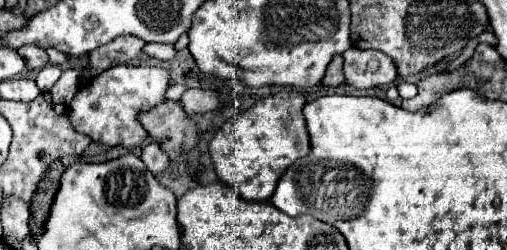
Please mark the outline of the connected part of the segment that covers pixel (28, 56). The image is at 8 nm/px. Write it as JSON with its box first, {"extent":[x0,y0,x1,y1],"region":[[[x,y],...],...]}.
{"extent":[16,44,48,68],"region":[[[30,44],[30,46],[22,46],[22,48],[18,48],[16,52],[24,58],[26,68],[44,68],[44,62],[48,60],[46,52],[44,52],[42,48],[32,46],[32,44]]]}

